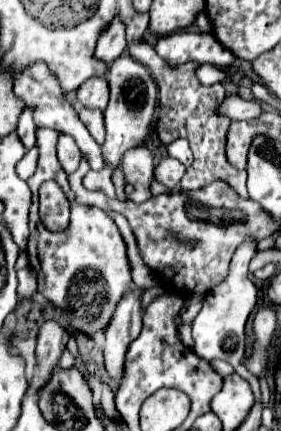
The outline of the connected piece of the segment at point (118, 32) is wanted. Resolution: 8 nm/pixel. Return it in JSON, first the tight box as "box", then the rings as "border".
{"box":[94,19,126,65],"border":[[[114,19],[110,29],[106,31],[104,37],[98,39],[98,45],[94,49],[94,59],[110,65],[114,63],[122,53],[126,51],[126,37],[124,37],[124,25]]]}

